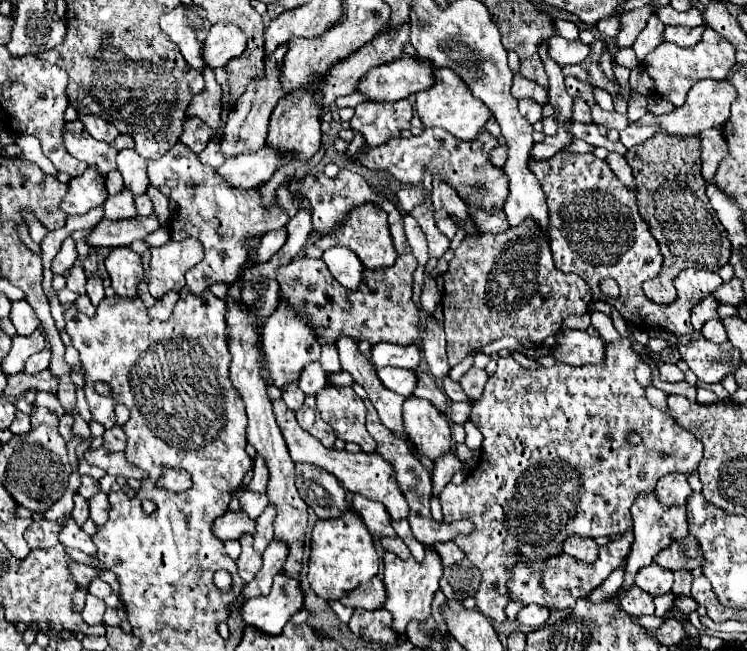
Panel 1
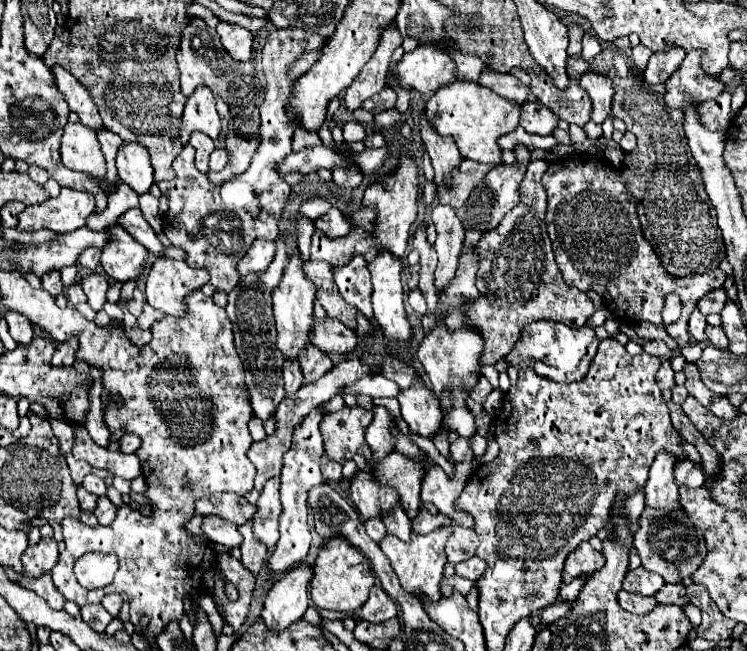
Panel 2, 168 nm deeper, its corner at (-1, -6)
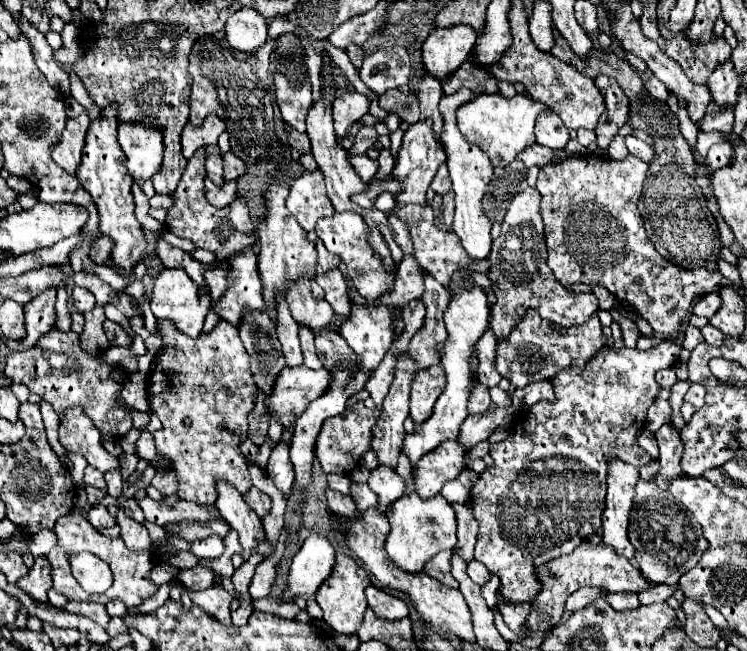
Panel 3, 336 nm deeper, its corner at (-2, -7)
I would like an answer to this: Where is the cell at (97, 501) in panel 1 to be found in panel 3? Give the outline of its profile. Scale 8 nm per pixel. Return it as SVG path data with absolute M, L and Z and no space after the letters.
M93 506L87 512L87 520L97 528L97 530L105 530L105 528L113 528L115 526L115 518L109 514L109 510L105 506Z

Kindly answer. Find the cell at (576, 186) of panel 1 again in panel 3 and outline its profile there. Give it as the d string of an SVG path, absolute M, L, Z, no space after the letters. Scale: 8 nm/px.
M583 154L581 158L571 156L559 164L547 164L539 170L537 190L541 194L541 218L545 224L545 240L547 240L547 264L555 278L563 286L571 286L575 282L581 284L603 284L615 298L627 300L635 310L639 310L641 318L649 322L653 332L661 340L677 340L679 326L685 322L693 300L701 292L713 292L723 284L723 276L719 272L711 274L705 268L685 270L661 256L653 242L649 240L643 224L643 216L637 210L637 202L641 198L643 182L647 176L647 164L635 156L627 156L625 160L611 160L609 156L599 154Z

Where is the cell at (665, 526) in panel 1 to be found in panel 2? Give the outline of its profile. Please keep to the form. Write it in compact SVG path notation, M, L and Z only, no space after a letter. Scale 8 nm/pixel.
M660 453L656 455L652 467L650 467L650 477L648 483L644 487L644 501L646 507L654 507L654 509L666 509L666 511L676 511L680 509L678 503L678 485L674 483L674 459L668 453Z

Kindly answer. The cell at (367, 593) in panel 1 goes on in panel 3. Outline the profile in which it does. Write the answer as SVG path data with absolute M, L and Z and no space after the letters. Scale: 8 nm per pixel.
M369 586L367 588L367 602L379 618L405 618L409 614L409 606L405 600L383 592L381 588Z

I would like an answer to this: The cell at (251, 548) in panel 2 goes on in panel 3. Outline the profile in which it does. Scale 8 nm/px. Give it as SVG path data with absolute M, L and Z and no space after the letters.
M223 480L217 482L215 508L225 518L225 522L229 522L239 532L239 542L243 546L243 560L247 560L259 546L259 542L263 542L265 538L259 516L249 508L249 504L243 500L237 488L225 484Z

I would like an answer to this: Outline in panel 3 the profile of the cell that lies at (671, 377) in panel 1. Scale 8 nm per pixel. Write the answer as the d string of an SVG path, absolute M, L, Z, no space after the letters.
M667 368L667 370L659 370L657 372L657 384L663 386L663 388L671 388L675 382L677 382L677 376L673 372L673 368Z

